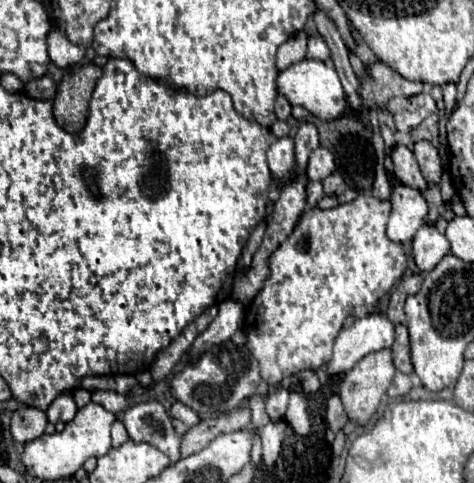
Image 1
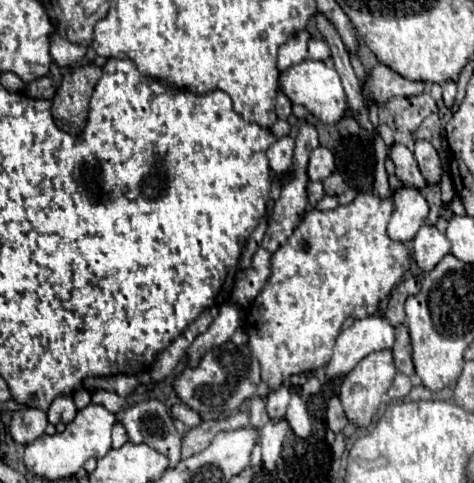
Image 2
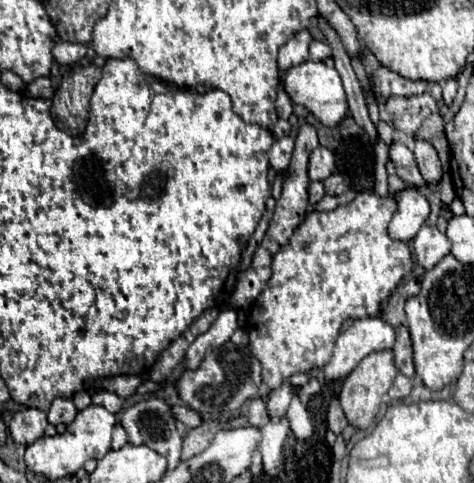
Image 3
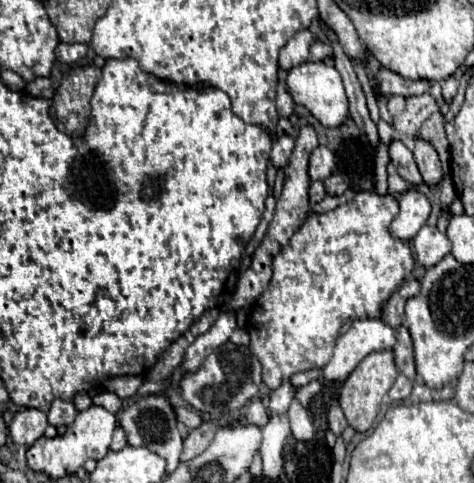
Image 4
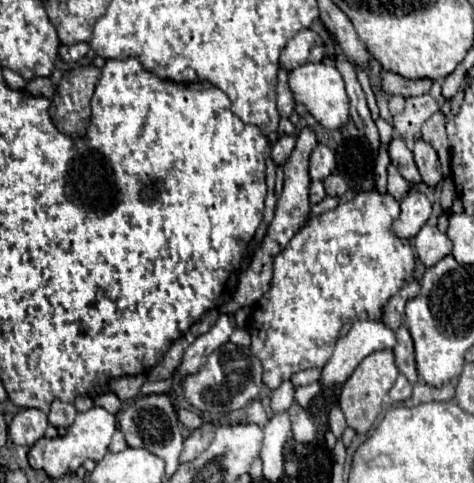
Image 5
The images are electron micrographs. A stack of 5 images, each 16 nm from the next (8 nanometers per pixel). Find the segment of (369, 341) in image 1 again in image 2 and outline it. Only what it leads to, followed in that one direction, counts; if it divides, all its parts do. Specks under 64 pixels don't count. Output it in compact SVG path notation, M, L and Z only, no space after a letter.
M368 316L354 320L354 324L340 332L334 346L334 356L324 368L326 378L344 378L364 356L392 348L394 328L382 316Z

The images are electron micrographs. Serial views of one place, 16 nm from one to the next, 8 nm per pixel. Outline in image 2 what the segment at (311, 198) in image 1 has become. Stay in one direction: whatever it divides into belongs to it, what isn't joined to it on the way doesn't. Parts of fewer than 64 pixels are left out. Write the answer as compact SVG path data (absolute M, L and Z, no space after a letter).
M310 182L310 184L308 184L308 202L310 202L310 206L314 208L316 202L320 202L322 198L324 198L322 182Z

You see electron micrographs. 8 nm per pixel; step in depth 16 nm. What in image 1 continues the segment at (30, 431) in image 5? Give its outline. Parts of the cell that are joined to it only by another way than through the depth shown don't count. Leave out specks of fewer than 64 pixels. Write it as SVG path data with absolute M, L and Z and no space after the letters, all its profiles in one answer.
M18 408L14 414L12 414L12 422L10 422L10 432L12 432L12 438L20 444L26 444L28 440L36 440L44 434L46 430L46 424L48 424L48 418L46 418L46 412L38 410L38 408Z

